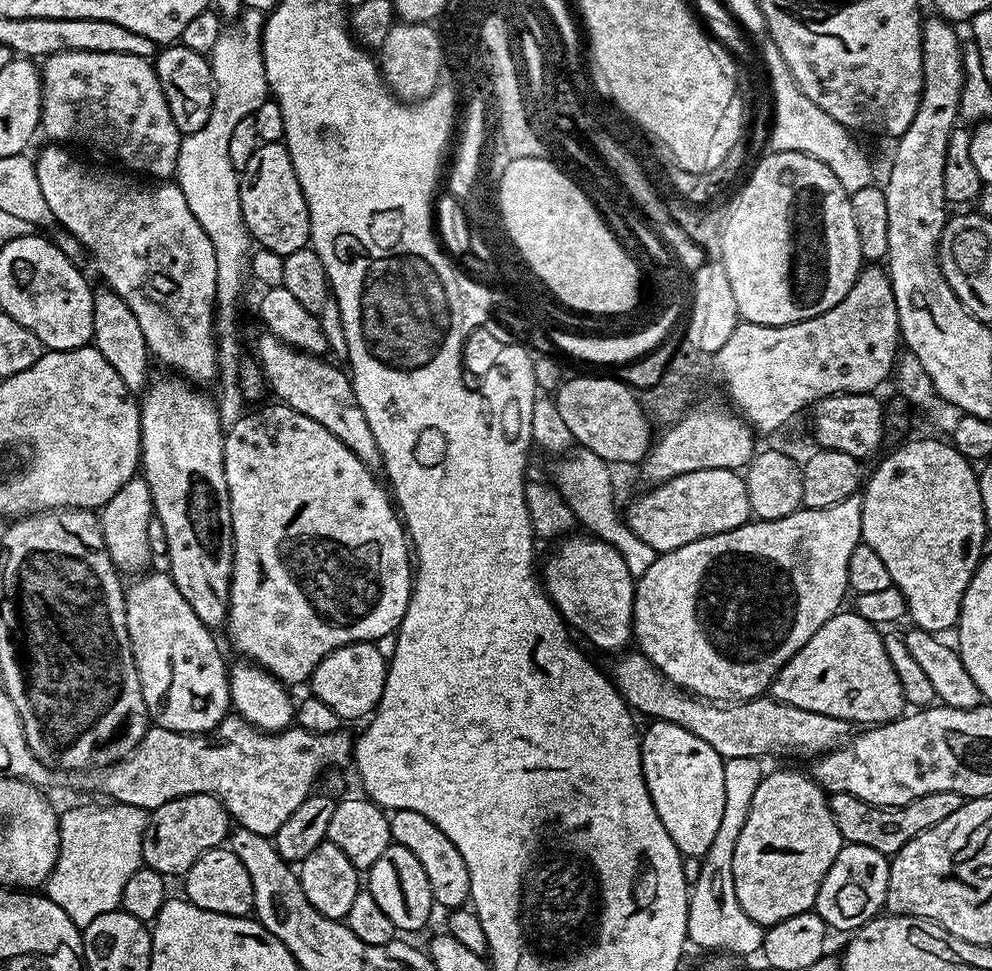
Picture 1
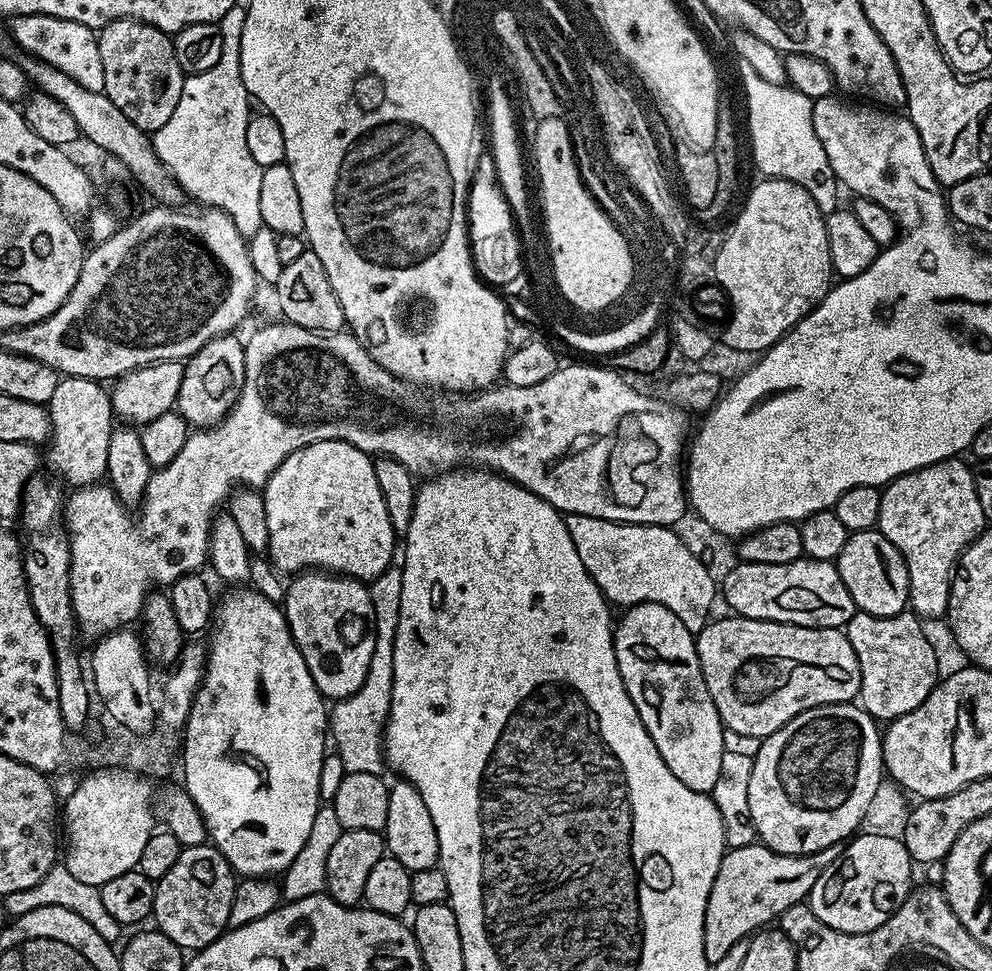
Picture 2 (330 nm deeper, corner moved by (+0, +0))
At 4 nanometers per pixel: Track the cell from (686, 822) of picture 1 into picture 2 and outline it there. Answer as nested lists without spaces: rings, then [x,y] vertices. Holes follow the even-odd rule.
[[[647,601],[629,607],[623,614],[625,616],[621,620],[619,617],[615,621],[612,633],[614,654],[622,682],[654,746],[658,746],[658,754],[662,754],[662,762],[670,766],[674,778],[690,786],[690,790],[710,794],[722,770],[722,754],[726,751],[726,744],[724,744],[726,729],[720,722],[718,710],[710,698],[710,690],[706,690],[706,682],[702,678],[702,666],[698,662],[695,635],[665,605]]]

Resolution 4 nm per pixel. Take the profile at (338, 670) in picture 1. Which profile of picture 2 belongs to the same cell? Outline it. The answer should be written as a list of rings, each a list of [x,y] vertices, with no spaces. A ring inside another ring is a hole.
[[[305,570],[287,581],[282,607],[320,695],[328,702],[352,696],[365,681],[374,653],[375,614],[369,585],[343,574]]]

